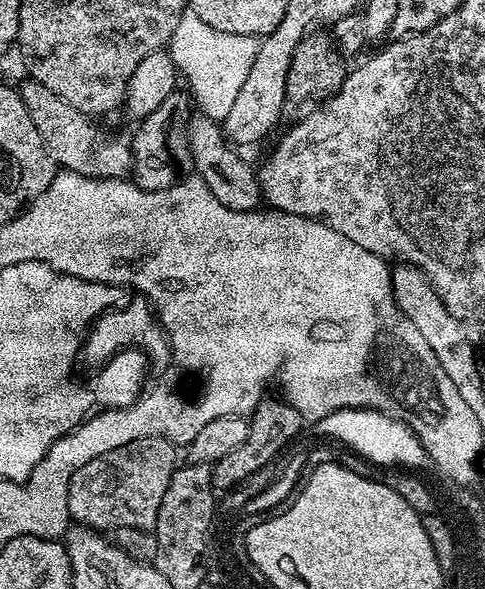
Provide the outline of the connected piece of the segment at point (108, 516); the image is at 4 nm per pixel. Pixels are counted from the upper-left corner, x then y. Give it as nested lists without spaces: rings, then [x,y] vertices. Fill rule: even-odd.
[[[157,436],[141,437],[132,443],[124,443],[124,447],[116,447],[116,451],[104,451],[104,455],[96,455],[92,463],[84,463],[84,467],[80,467],[76,475],[72,475],[66,488],[71,518],[77,524],[95,531],[113,531],[120,527],[153,530],[156,519],[160,515],[160,503],[164,503],[164,491],[168,491],[176,468],[174,452],[176,452],[174,442],[166,437]]]

